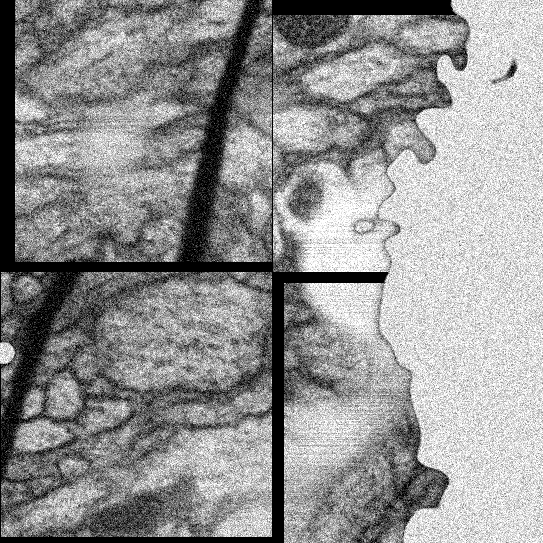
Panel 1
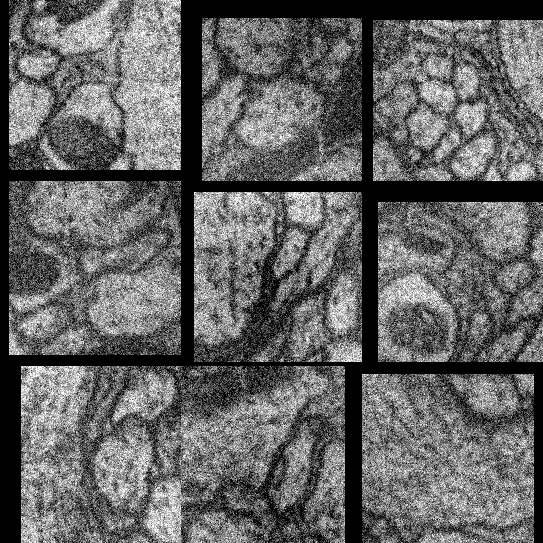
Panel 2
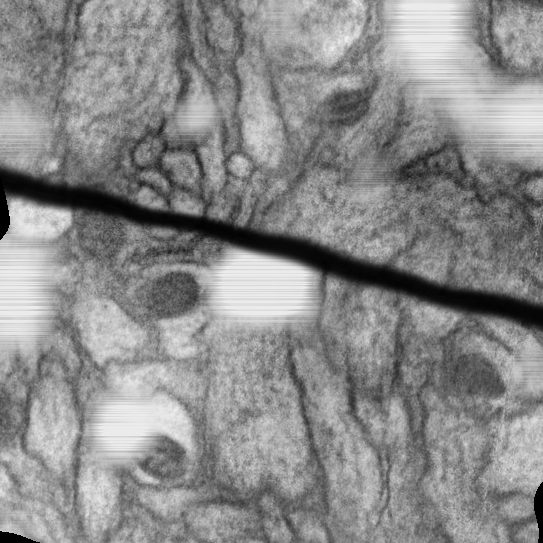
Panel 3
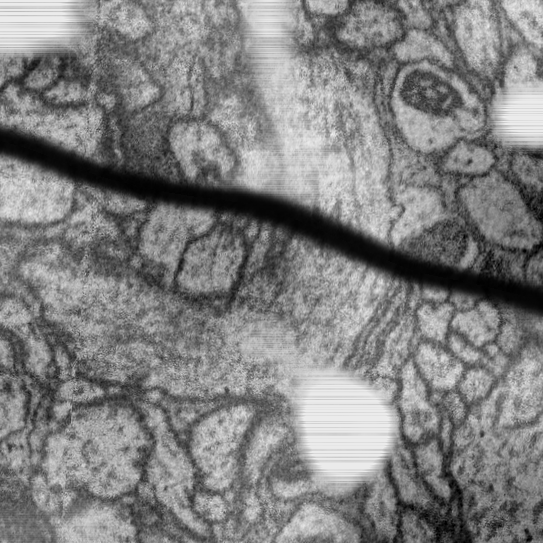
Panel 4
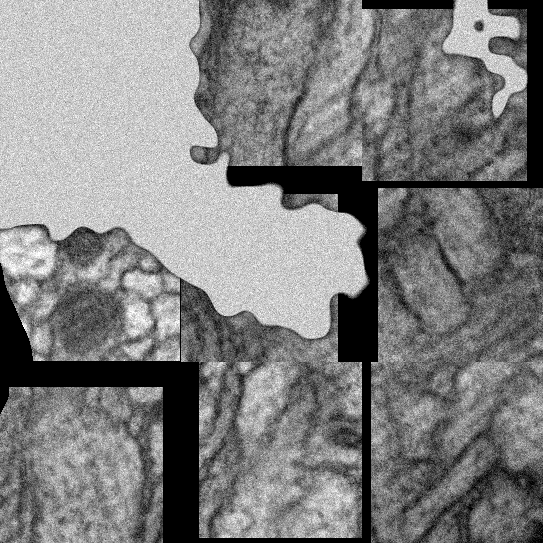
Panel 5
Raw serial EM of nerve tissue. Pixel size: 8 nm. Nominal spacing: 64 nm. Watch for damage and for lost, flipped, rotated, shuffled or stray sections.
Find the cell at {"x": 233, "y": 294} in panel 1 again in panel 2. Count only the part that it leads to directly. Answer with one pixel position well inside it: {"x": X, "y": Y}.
{"x": 205, "y": 237}

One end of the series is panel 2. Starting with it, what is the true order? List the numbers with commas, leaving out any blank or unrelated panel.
2, 4, 3, 5, 1

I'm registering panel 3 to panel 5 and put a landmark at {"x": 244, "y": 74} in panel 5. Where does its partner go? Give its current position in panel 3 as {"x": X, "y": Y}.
{"x": 241, "y": 400}

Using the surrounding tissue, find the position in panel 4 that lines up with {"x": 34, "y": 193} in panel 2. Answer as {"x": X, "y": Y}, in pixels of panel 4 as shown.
{"x": 116, "y": 133}

